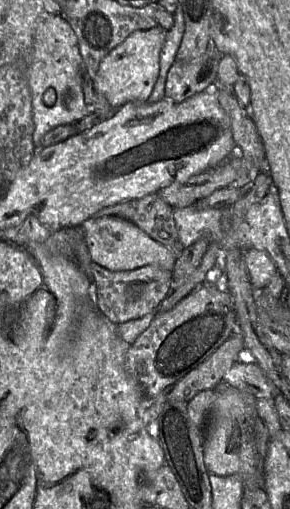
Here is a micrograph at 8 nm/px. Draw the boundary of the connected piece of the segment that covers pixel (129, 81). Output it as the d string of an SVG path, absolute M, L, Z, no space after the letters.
M160 25L130 34L121 44L111 50L100 62L93 78L94 87L112 108L120 108L128 102L144 102L150 96L160 70L160 52L166 30Z

